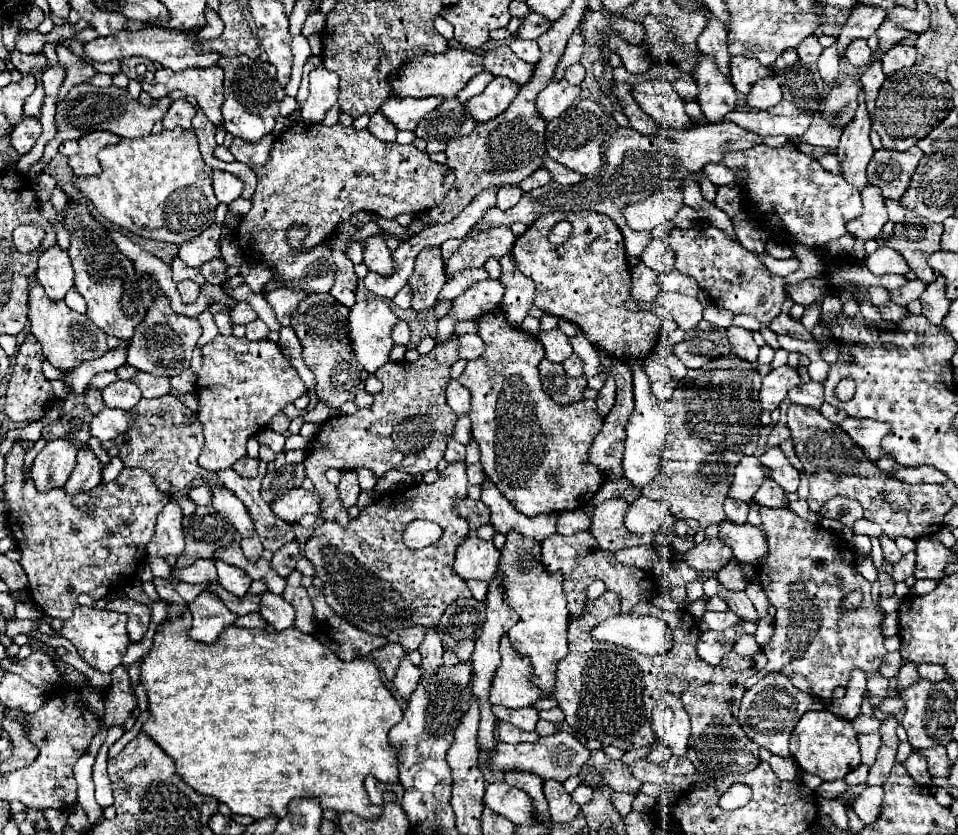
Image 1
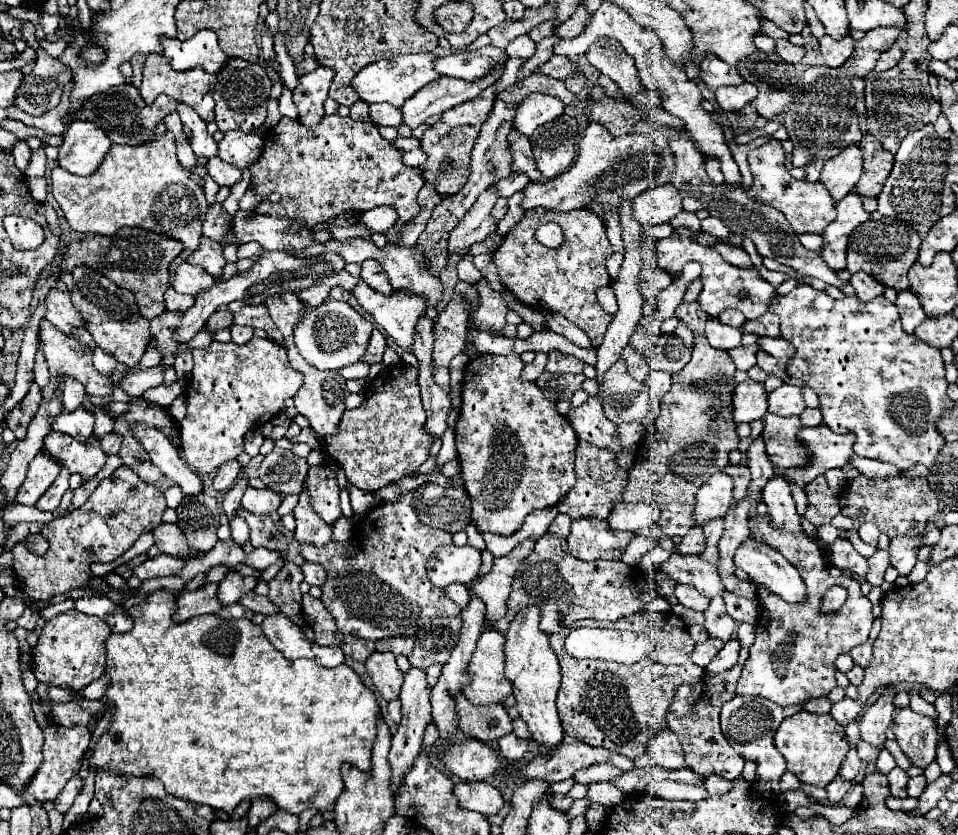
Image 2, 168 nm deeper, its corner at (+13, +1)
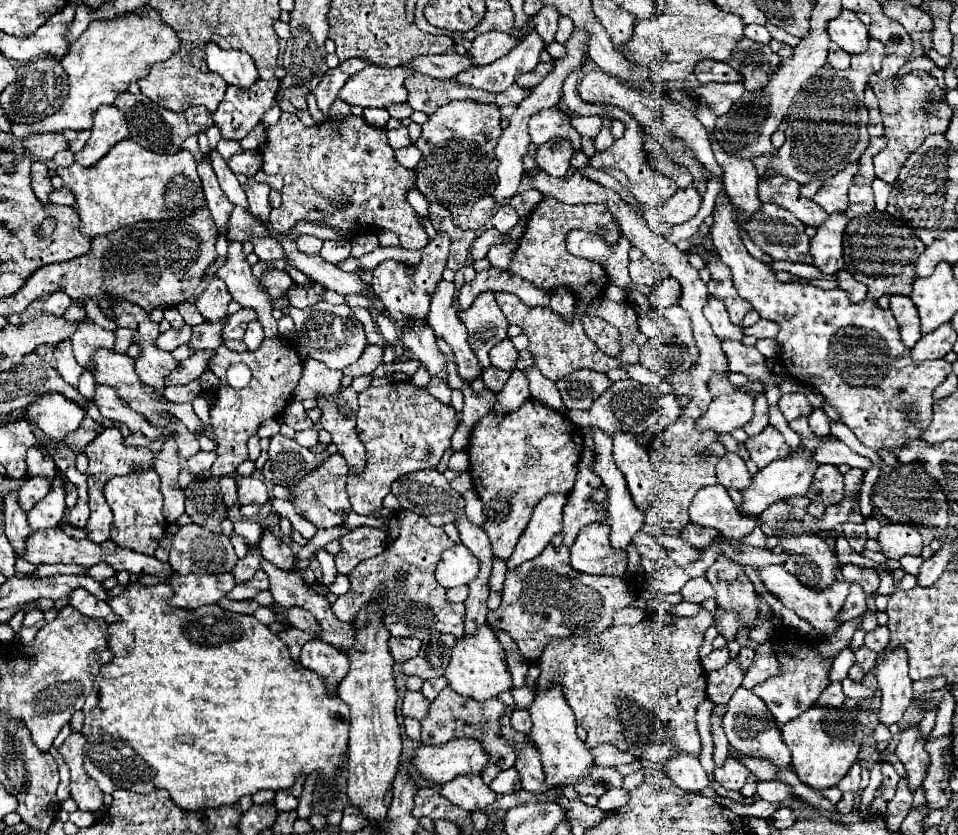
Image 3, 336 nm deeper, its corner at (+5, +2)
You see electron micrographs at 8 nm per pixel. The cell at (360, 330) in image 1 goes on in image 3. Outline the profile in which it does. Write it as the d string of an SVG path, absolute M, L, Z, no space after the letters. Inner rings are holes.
M318 301L306 309L286 307L290 317L296 323L296 337L300 345L306 349L308 357L326 363L330 369L344 369L350 363L358 361L364 347L368 345L364 335L364 325L354 317L348 305L332 305L326 301Z

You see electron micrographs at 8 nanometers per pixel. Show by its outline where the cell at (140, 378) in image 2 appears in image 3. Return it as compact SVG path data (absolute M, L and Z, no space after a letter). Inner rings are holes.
M214 351L210 353L194 353L192 357L184 359L178 363L178 369L174 373L170 373L170 377L166 377L166 385L184 385L190 383L194 379L198 379L206 367L208 367L208 359L214 355Z

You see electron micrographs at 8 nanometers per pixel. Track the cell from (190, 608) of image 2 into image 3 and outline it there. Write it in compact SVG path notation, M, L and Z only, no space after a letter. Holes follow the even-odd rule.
M232 573L222 575L178 575L170 577L170 585L174 589L172 605L180 609L198 609L202 605L216 605L236 583Z

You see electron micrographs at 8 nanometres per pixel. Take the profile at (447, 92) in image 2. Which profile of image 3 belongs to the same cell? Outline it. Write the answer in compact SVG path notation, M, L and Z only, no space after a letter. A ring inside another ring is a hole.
M532 31L518 43L516 49L512 49L502 59L462 71L452 81L458 85L470 85L474 89L484 89L490 93L506 91L516 81L518 75L538 65L538 57L542 49L544 49L542 39L536 35L536 31Z

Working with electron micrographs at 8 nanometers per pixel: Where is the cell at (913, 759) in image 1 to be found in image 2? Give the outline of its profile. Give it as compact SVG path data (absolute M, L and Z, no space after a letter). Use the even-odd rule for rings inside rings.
M894 768L888 774L888 784L890 784L890 792L894 798L908 798L906 782L908 782L908 774L902 768Z

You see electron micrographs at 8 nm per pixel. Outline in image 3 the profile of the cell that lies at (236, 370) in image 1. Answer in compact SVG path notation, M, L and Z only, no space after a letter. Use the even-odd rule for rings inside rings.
M272 337L264 339L260 349L256 351L244 351L236 353L220 345L210 359L210 371L220 379L220 387L216 389L216 403L210 407L210 429L216 439L216 449L214 453L218 459L214 461L210 473L212 477L226 477L236 471L236 467L248 459L248 439L256 435L258 427L272 417L282 415L282 411L288 407L294 395L294 387L298 385L302 377L302 359L298 357L296 349L290 345L290 341L282 337ZM244 363L252 371L252 379L246 387L234 389L226 381L226 371L230 365Z

